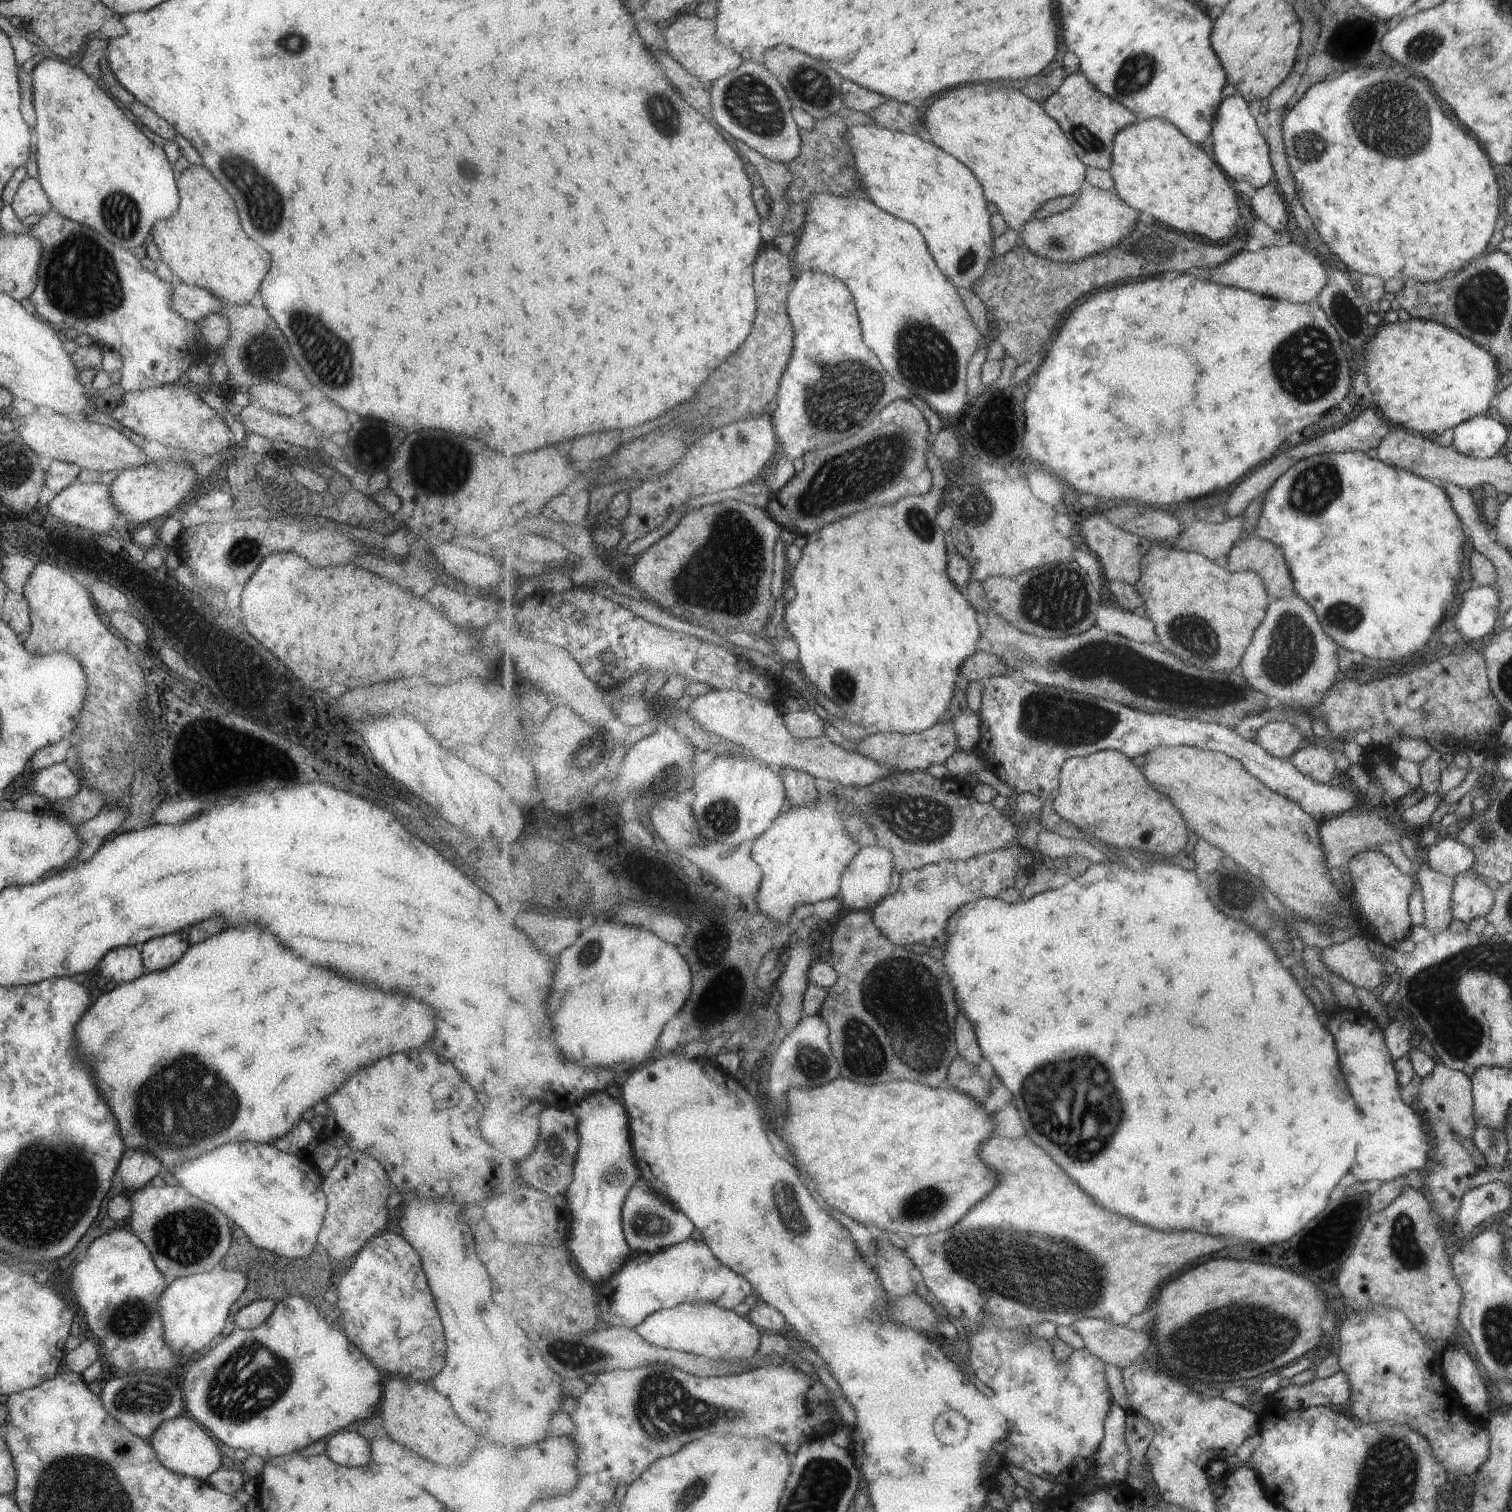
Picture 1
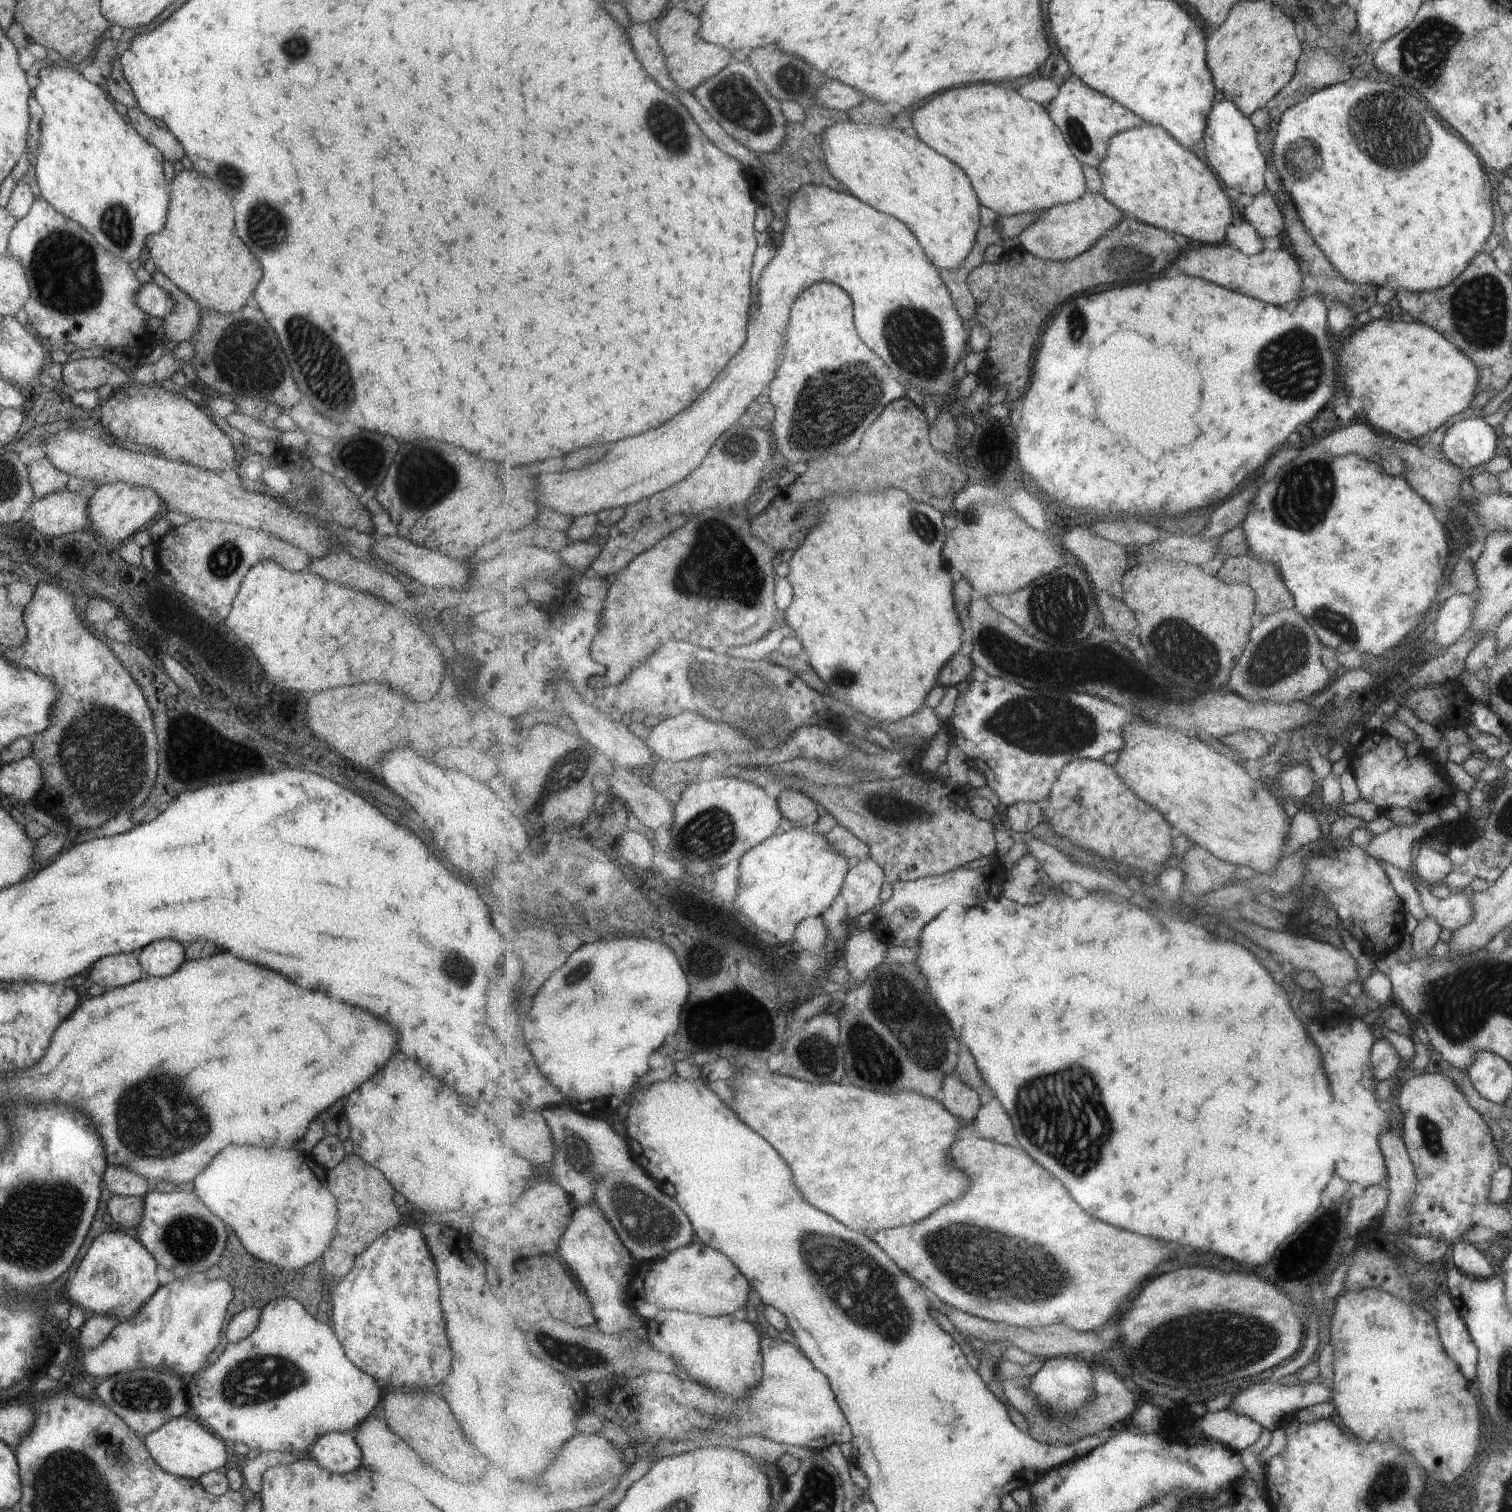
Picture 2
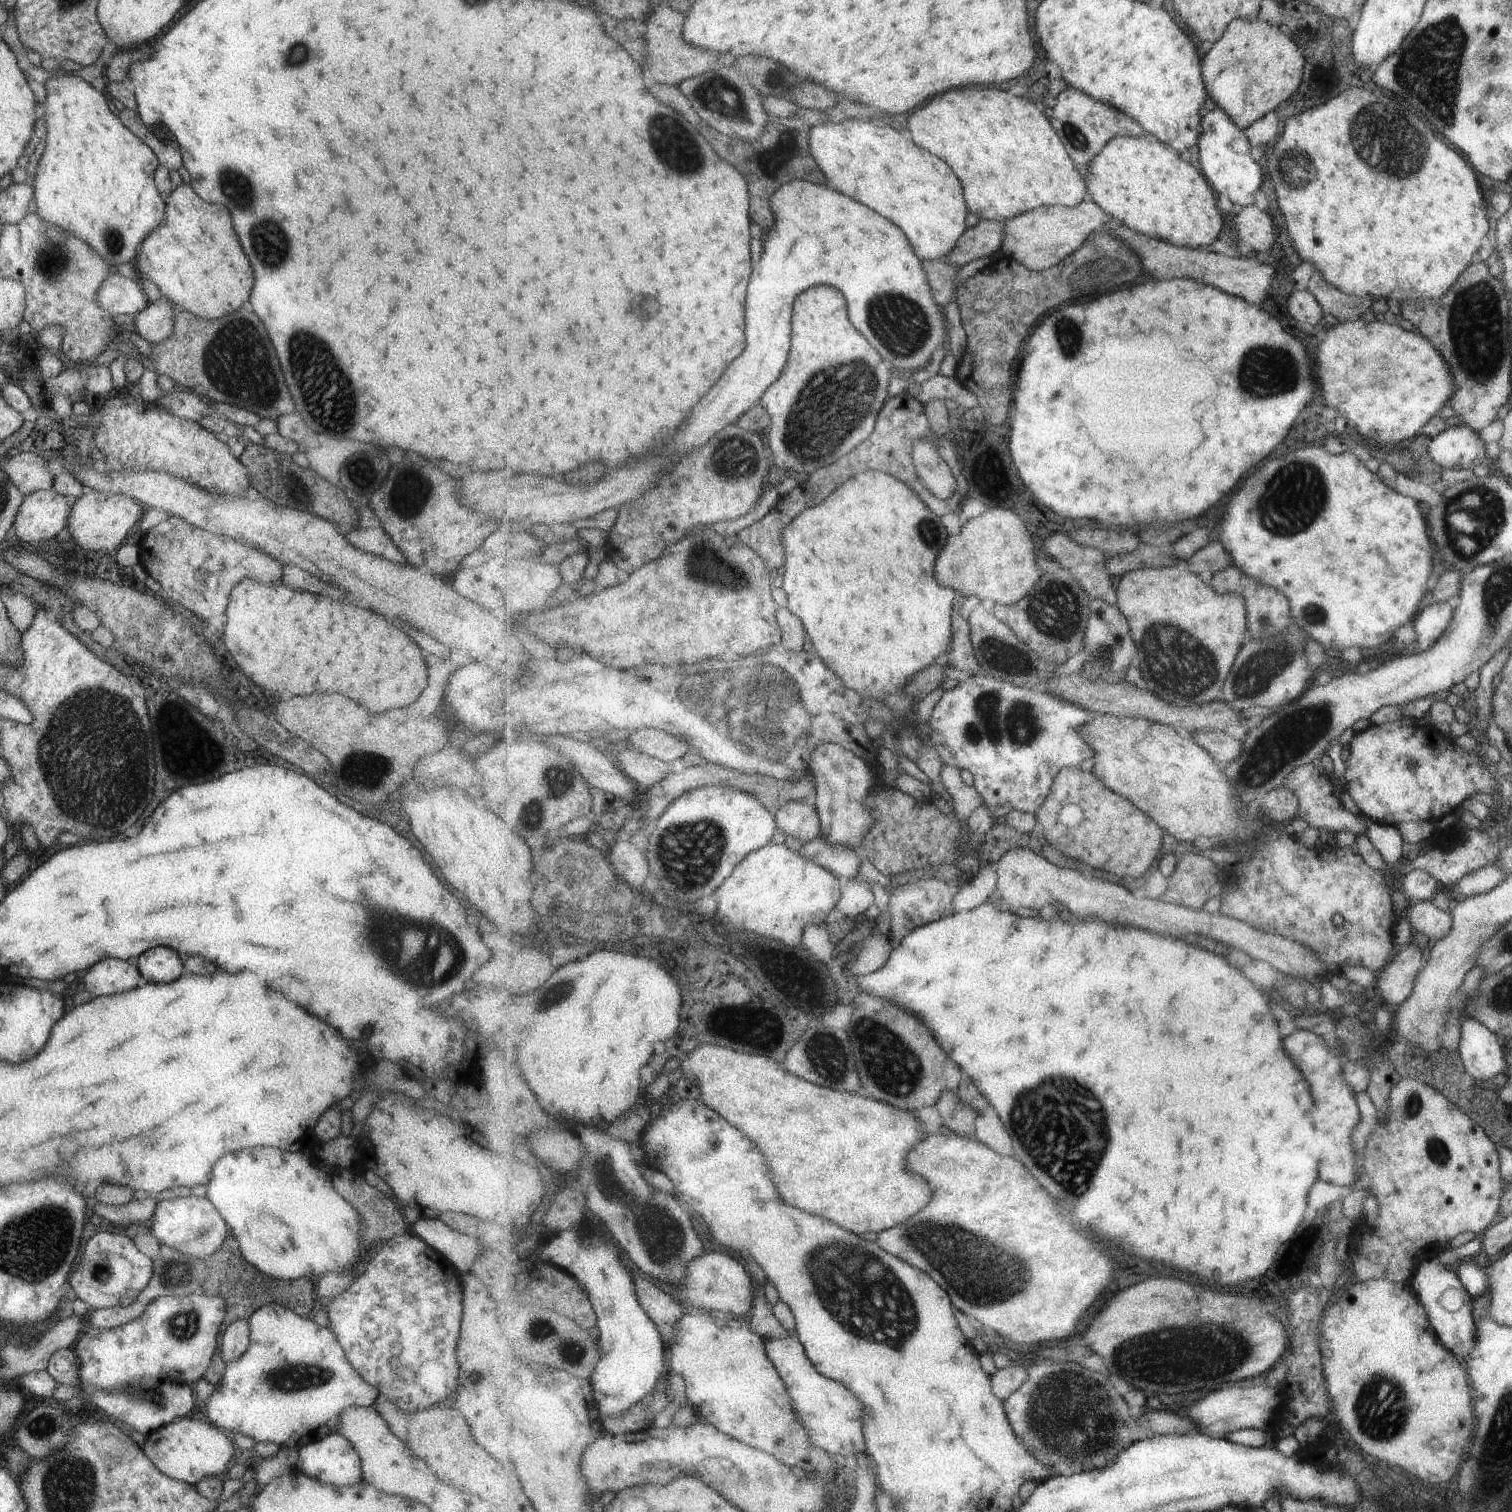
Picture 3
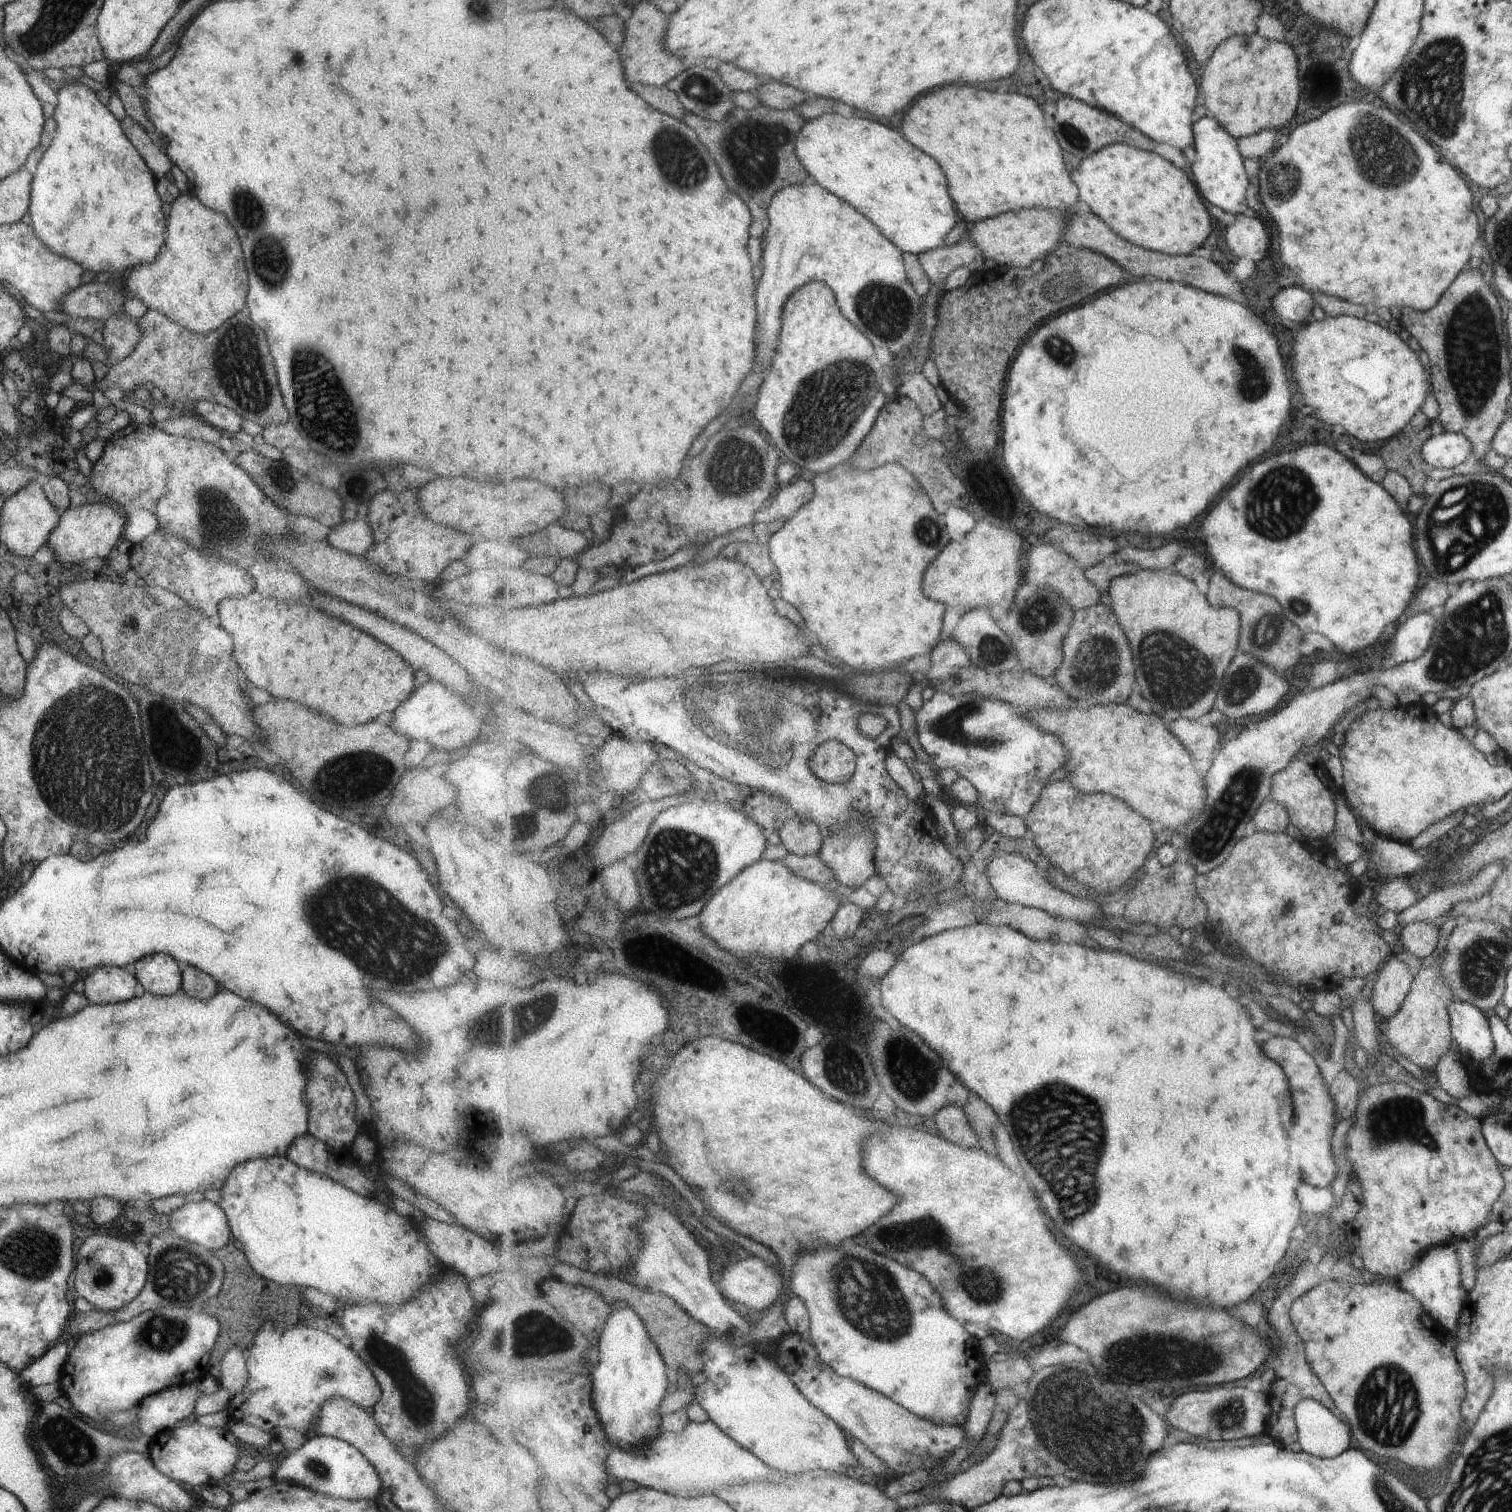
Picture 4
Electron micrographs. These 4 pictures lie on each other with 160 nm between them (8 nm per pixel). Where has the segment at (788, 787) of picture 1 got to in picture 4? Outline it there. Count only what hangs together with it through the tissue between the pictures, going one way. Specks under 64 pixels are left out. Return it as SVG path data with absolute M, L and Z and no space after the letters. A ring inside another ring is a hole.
M795 815L783 821L779 835L782 843L790 853L809 855L821 853L825 834L817 824Z

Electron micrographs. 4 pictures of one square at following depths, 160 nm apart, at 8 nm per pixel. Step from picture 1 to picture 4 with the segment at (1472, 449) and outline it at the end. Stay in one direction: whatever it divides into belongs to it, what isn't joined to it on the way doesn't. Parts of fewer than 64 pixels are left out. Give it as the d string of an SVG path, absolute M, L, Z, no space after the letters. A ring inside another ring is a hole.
M1446 431L1431 435L1421 446L1420 454L1427 466L1437 469L1453 469L1472 458L1469 440L1461 434Z

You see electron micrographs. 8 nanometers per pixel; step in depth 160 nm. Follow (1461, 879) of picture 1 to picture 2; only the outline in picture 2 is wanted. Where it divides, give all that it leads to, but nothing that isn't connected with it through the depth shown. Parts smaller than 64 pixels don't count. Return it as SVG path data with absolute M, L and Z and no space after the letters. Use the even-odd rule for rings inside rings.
M1412 879L1412 885L1418 892L1418 897L1423 907L1426 918L1439 925L1442 930L1452 933L1461 928L1470 919L1472 910L1469 900L1469 890L1452 891L1444 899L1436 899L1427 886L1418 879Z

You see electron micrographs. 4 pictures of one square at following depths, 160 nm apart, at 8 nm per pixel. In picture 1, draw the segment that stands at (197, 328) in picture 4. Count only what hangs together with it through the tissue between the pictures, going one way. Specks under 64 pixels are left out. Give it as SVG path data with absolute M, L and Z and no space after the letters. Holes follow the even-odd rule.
M190 165L176 180L178 211L167 220L159 220L152 226L153 243L160 252L160 261L167 264L175 282L196 286L217 296L230 305L247 305L260 287L260 282L269 270L269 254L259 244L245 238L239 228L239 218L231 196L203 165Z

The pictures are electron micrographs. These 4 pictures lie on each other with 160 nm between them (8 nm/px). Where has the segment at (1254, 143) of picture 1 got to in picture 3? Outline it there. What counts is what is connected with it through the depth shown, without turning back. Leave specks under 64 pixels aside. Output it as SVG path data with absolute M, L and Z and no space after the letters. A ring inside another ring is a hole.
M1219 108L1201 116L1202 134L1198 143L1200 172L1204 174L1208 184L1221 196L1227 196L1231 203L1243 207L1254 206L1255 194L1263 184L1263 172L1259 164L1251 158L1251 144L1246 132L1239 129L1227 113Z

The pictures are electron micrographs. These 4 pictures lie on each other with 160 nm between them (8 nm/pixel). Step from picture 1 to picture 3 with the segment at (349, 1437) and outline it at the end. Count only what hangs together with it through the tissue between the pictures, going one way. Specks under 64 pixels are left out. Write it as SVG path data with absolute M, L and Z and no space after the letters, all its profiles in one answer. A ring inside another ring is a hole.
M337 1433L301 1447L295 1470L319 1483L337 1487L349 1487L362 1480L357 1452Z

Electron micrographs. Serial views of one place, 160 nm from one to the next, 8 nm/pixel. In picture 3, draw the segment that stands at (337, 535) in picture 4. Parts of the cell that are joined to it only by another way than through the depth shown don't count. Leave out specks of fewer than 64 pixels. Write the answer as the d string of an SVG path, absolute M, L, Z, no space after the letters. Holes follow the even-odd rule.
M380 526L372 528L358 528L351 530L344 536L347 543L358 550L373 554L396 564L407 565L401 557L400 551L390 542L388 535Z

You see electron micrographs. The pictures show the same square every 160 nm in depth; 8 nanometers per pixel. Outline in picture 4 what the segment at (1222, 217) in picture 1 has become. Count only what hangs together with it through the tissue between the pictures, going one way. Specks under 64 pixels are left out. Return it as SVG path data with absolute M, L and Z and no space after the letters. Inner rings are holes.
M1111 144L1109 147L1103 148L1097 154L1091 156L1091 158L1083 159L1078 164L1078 168L1072 171L1073 181L1079 186L1081 198L1080 200L1086 203L1091 212L1096 216L1101 216L1105 220L1105 224L1109 224L1109 228L1113 228L1119 236L1124 237L1125 240L1132 241L1133 244L1140 245L1141 248L1147 248L1156 252L1161 252L1169 255L1192 255L1197 248L1203 247L1203 244L1207 242L1209 234L1213 232L1213 220L1211 220L1212 211L1207 212L1205 208L1205 202L1203 202L1203 196L1201 195L1200 189L1197 184L1193 182L1192 178L1189 177L1187 172L1174 166L1171 162L1165 160L1155 152L1149 150L1143 150L1143 148L1135 148L1135 146L1129 144Z

